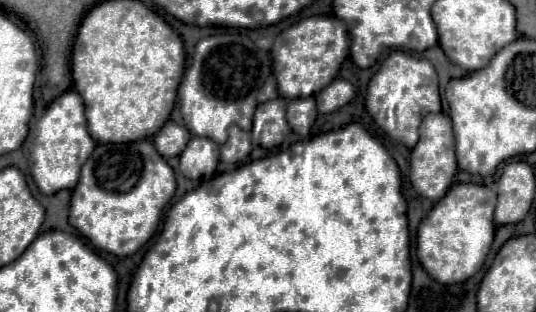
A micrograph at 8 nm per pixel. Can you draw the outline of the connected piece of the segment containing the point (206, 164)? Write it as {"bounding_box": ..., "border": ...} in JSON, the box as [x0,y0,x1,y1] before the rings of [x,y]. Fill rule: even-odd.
{"bounding_box":[179,136,219,180],"border":[[[193,136],[179,158],[179,170],[185,178],[199,180],[213,176],[219,162],[219,144],[209,138]]]}

